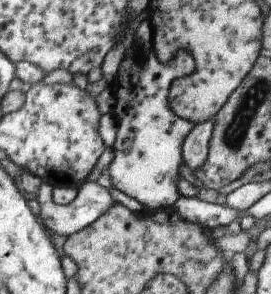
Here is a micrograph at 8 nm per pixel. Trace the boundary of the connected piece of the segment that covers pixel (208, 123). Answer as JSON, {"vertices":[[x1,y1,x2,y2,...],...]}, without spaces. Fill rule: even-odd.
{"vertices":[[206,120,194,125,192,132,182,142,182,156,184,163,192,174,206,162,208,142,213,132,213,120]]}

